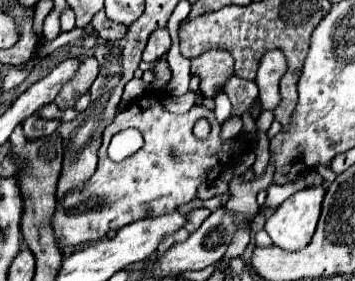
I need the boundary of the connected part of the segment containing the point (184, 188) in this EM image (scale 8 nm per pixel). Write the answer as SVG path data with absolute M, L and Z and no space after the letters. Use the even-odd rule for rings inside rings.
M151 91L147 97L131 103L123 113L117 113L115 121L103 131L103 145L99 149L99 163L93 177L57 201L51 219L55 243L59 247L93 243L103 239L109 229L117 231L133 221L143 219L147 213L153 217L173 213L179 205L195 199L201 183L215 181L223 167L231 165L249 147L239 139L221 143L219 131L221 125L205 107L193 107L185 115L175 115L161 107L161 93L157 91ZM199 119L207 119L211 123L211 133L207 139L197 139L193 135L193 125ZM129 127L141 131L145 145L135 155L115 163L107 157L107 145L115 133Z

